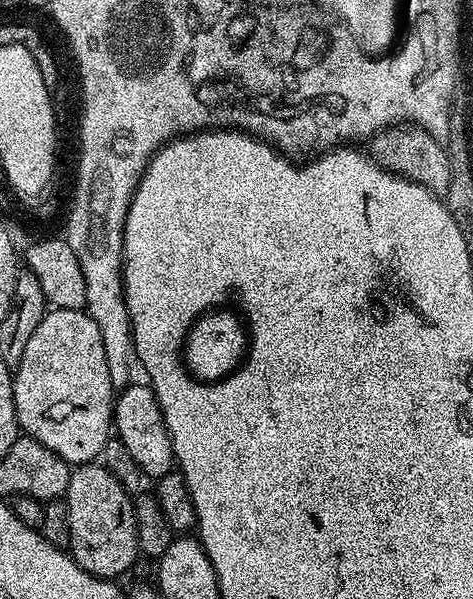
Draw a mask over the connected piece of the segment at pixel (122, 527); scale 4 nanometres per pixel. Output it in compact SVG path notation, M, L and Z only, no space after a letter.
M102 462L84 463L76 466L69 477L65 502L69 509L69 537L71 546L69 554L76 559L89 573L99 579L118 580L118 575L126 576L131 570L133 561L141 553L137 541L137 521L135 520L135 504L132 496L127 494L121 481L113 477L113 473L103 466Z

